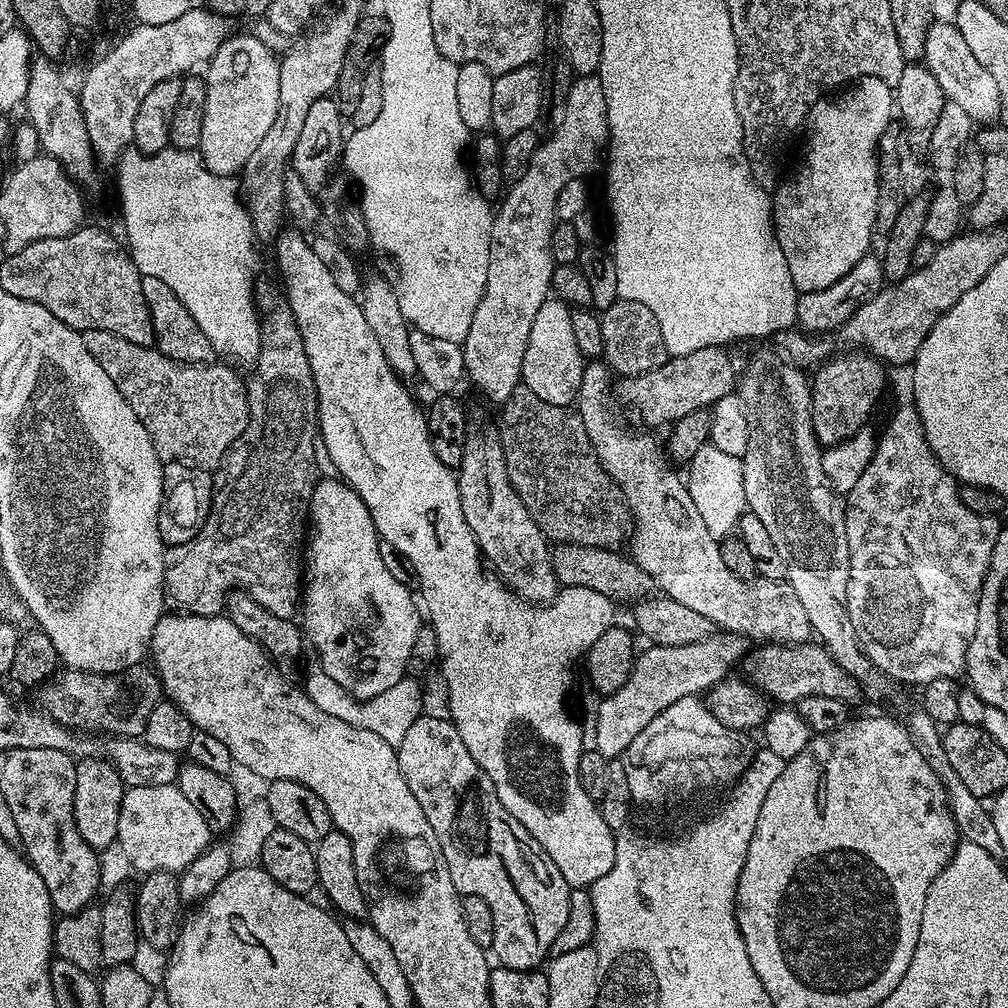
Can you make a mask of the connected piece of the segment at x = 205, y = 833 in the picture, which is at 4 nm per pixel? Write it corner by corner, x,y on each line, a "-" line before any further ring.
175,784
128,788
121,802
116,839
126,850
131,867
140,874
149,872
181,873
207,850
213,839
206,818
182,794

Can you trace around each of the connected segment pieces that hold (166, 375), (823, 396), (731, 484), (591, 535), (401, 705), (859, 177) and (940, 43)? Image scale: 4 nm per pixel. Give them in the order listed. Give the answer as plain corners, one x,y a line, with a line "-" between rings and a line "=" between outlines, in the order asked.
87,328
82,335
86,350
90,350
94,358
98,358
98,366
102,366
106,374
110,374
114,386
118,386
126,402
130,402
134,414
138,414
142,426
146,426
161,462
189,460
192,464
216,464
220,460
221,463
222,458
227,457
232,443
246,430
250,418
248,386
242,376
240,380
234,369
216,364
217,362
183,364
171,360
155,346
147,348
134,342
126,342
126,338
110,334
110,330
=
848,350
845,353
845,356
837,355
825,360
815,369
816,380
814,376
811,381
814,434
822,446
841,444
859,428
865,427
869,423
868,415
875,410
884,392
885,365
863,350
=
712,443
703,444
687,465
686,481
690,496
698,506
710,534
723,538
733,531
740,523
740,517
746,511
746,490
742,482
743,459
734,454
726,454
718,450
=
517,386
510,394
510,398
505,400
502,405
504,411
504,424
508,429
503,429
502,439
504,441
504,452
508,455
510,461
510,471
512,474
512,484
518,490
518,494
522,498
522,502
531,512
534,522
539,526
541,532
549,541
559,542
561,544
577,544
578,546
594,546
595,548
611,548
615,549
620,546
620,543
625,543
626,532
624,536
624,516
626,517
626,508
621,500
621,491
617,485
613,484
608,472
600,464
599,458
596,456
596,451
592,449
590,442
590,434
586,430
586,426
582,426
582,418
579,411
573,410
571,407
562,407
550,405
549,402
544,402
538,395
534,394
533,390
525,386
=
312,662
304,680
302,679
302,687
310,698
310,702
314,702
314,706
318,706
318,710
323,710
334,718
342,718
342,722
350,722
356,728
370,730
374,734
378,734
378,738
382,738
393,746
400,745
402,738
406,738
406,730
410,730
410,726
414,726
414,722
424,710
422,706
424,689
419,679
405,678
396,683
394,689
396,704
358,702
356,697
351,696
342,686
338,686
338,682
334,682
334,678
330,678
330,674
326,674
326,670
321,668
319,663
=
863,76
860,80
847,85
843,90
837,91
827,98
822,98
818,103
813,104
812,109
808,111
808,119
806,121
808,145
804,148
804,161
801,162
800,169
789,180
781,179
771,193
772,224
776,227
778,246
782,246
782,254
786,258
786,266
790,266
790,278
794,282
797,293
826,290
826,286
834,286
834,282
838,282
838,278
842,278
847,274
863,256
869,255
871,248
868,247
872,244
872,236
874,237
876,207
878,206
878,170
876,169
878,149
886,126
893,123
893,120
893,85
882,82
882,78
878,78
877,76
=
933,21
926,36
923,63
932,71
934,78
938,78
938,86
942,86
945,97
958,102
958,106
962,106
977,125
988,126
999,121
996,119
1000,116
1002,103
998,82
994,82
994,74
990,74
990,70
978,62
970,46
966,46
966,38
962,37
955,23

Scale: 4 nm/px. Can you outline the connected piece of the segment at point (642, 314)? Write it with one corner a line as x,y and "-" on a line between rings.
616,299
600,316
602,340
604,342
603,359
617,377
641,376
668,361
666,342
662,338
662,326
649,307
642,302

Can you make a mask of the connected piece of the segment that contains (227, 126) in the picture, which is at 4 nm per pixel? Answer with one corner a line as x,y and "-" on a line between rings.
240,34
235,39
228,36
209,60
204,77
207,86
206,115
203,118
199,154
212,174
237,175
243,171
250,154
258,143
262,142
263,135
270,130
271,123
277,117
278,85
281,77
279,59
272,49
265,46
254,34

